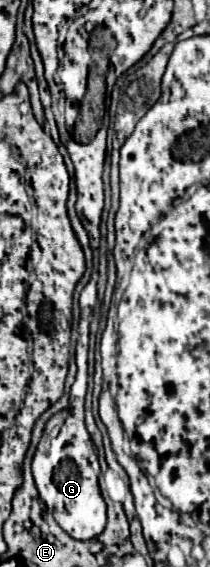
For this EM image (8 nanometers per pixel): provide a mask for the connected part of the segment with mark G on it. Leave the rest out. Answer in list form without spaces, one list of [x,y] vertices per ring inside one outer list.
[[[79,326],[79,342],[77,342],[77,378],[71,386],[69,406],[61,410],[59,414],[51,416],[47,422],[47,432],[43,430],[43,436],[39,440],[37,452],[33,456],[31,468],[35,486],[39,490],[41,500],[47,506],[47,512],[53,514],[57,524],[73,538],[77,540],[91,540],[99,536],[105,528],[107,516],[105,516],[105,500],[99,492],[97,476],[99,476],[99,462],[95,454],[93,440],[85,428],[83,418],[83,404],[85,404],[85,392],[87,392],[87,344],[89,344],[89,326]]]

